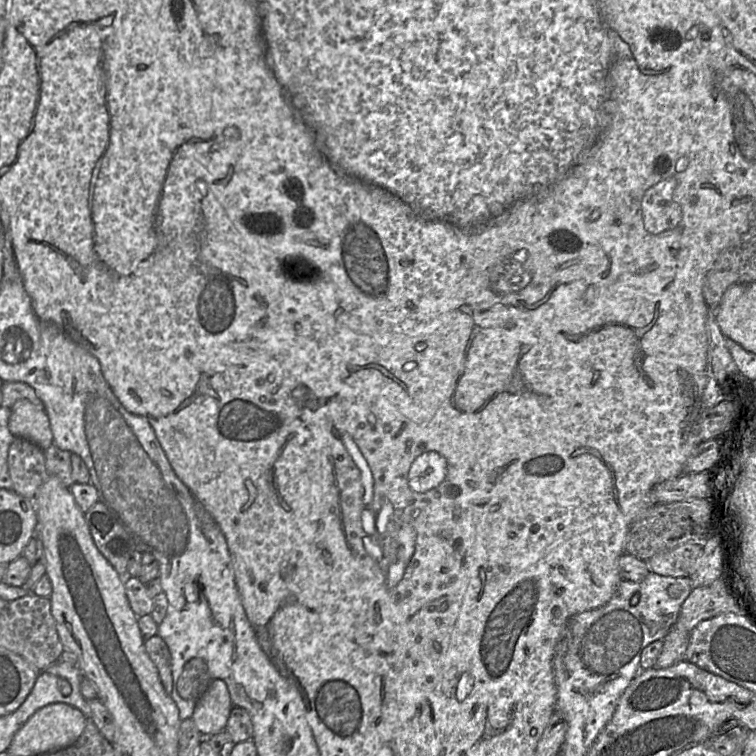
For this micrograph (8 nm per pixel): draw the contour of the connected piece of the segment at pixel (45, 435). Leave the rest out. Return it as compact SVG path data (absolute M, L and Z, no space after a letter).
M19 400L10 408L8 428L14 437L30 440L43 450L53 444L44 406L38 406L28 400Z

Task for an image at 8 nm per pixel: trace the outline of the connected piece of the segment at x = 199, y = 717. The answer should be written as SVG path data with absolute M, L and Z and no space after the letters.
M215 679L197 701L191 719L202 736L209 737L225 730L233 707L227 684Z

